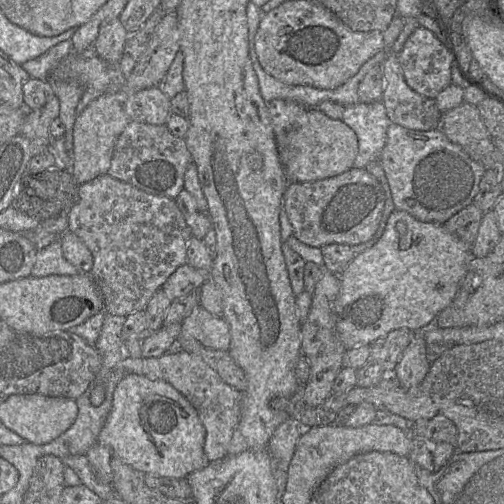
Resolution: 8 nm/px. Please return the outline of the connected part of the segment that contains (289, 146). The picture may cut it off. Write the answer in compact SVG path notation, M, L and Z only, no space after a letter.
M317 108L308 109L307 123L299 129L279 139L278 150L286 176L289 182L312 182L340 175L353 167L357 152L358 140L355 132L343 123L342 120L335 120L327 117Z

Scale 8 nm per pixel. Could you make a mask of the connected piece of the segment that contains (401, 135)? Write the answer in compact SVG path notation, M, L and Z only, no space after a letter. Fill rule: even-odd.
M391 123L380 162L390 187L395 209L403 210L422 222L444 224L454 214L474 202L480 181L487 168L473 159L461 146L453 143L441 128L413 130Z

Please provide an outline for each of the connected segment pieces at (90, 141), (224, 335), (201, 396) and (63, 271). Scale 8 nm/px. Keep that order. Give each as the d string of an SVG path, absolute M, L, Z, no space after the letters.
M117 93L99 96L77 116L73 127L73 177L79 185L108 173L115 144L129 121Z
M200 304L181 322L180 338L194 338L207 348L229 351L230 328L223 317L215 316Z
M179 350L174 354L164 354L156 358L131 358L128 357L115 364L109 372L95 386L101 384L105 387L105 397L113 398L115 385L129 374L144 376L150 380L162 380L172 385L196 409L205 428L204 453L210 462L217 461L227 456L232 437L239 425L242 408L242 393L224 382L219 375L202 358L197 355Z
M61 239L38 251L31 276L77 276L85 273L69 263L63 256Z

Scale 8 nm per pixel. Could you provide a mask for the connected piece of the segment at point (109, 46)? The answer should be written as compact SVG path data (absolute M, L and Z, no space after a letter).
M116 19L100 30L93 50L106 63L118 65L128 36L120 20Z

